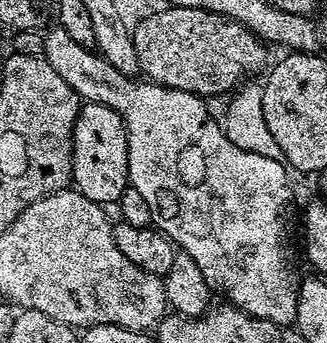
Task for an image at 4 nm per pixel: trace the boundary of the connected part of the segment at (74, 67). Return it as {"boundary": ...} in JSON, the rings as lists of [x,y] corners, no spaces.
{"boundary":[[[52,25],[45,31],[42,58],[57,69],[83,103],[105,105],[122,117],[127,125],[128,184],[149,204],[155,230],[162,231],[182,254],[193,257],[212,292],[220,291],[230,306],[240,307],[253,319],[294,324],[301,274],[295,268],[291,244],[291,179],[284,160],[237,149],[200,96],[150,81],[138,83],[138,78],[119,72],[94,50],[77,45],[61,26]]]}

